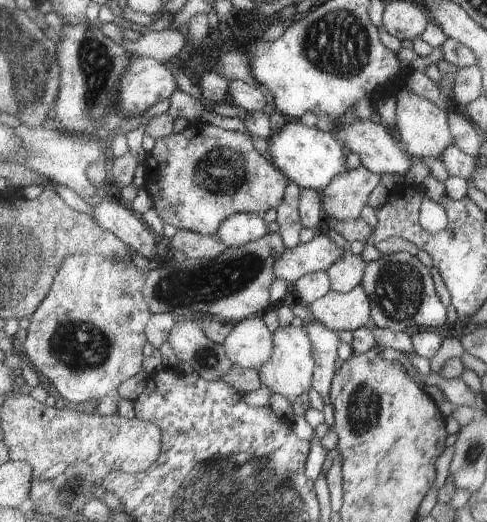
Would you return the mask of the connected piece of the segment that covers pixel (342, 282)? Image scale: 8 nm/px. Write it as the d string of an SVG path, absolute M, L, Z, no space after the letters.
M348 252L342 259L327 271L336 292L350 292L362 285L367 264L360 255Z

